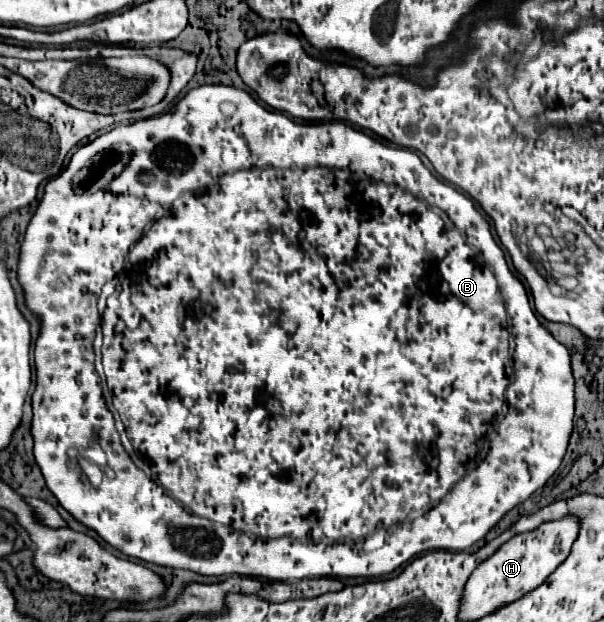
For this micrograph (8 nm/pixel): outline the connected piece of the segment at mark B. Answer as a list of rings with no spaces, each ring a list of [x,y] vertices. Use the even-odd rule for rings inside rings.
[[[199,86],[177,100],[169,112],[121,124],[119,128],[81,146],[73,154],[69,166],[45,186],[45,194],[21,244],[17,280],[23,288],[27,308],[39,318],[39,336],[35,342],[37,384],[31,398],[31,436],[35,440],[35,462],[43,472],[47,488],[75,520],[95,530],[107,544],[125,556],[151,564],[191,570],[205,576],[239,574],[291,583],[315,576],[379,578],[391,574],[401,564],[423,552],[461,552],[483,540],[509,510],[523,504],[535,490],[545,486],[545,482],[557,472],[573,430],[575,398],[569,352],[533,314],[525,286],[511,274],[501,248],[491,236],[490,223],[473,206],[473,202],[455,187],[437,180],[411,150],[381,144],[341,120],[320,123],[291,120],[281,112],[263,108],[245,90],[235,86]],[[127,148],[131,148],[133,156],[125,170],[115,176],[115,162],[111,156],[113,152],[127,152]],[[141,238],[145,238],[143,260],[139,260],[135,268],[127,268],[131,262],[127,260],[127,252]],[[119,270],[127,270],[131,276],[127,276],[127,280],[119,280],[115,288],[115,280],[107,280],[111,280]],[[97,306],[103,313],[101,326],[98,327]],[[109,409],[117,420],[116,413],[119,413],[127,438],[141,458],[147,460],[157,480],[151,480],[151,476],[133,464],[119,440]],[[93,434],[97,434],[107,454],[107,470],[113,472],[105,474],[97,488],[86,481],[77,460],[70,458],[71,455],[80,455],[72,448],[85,446]]]

